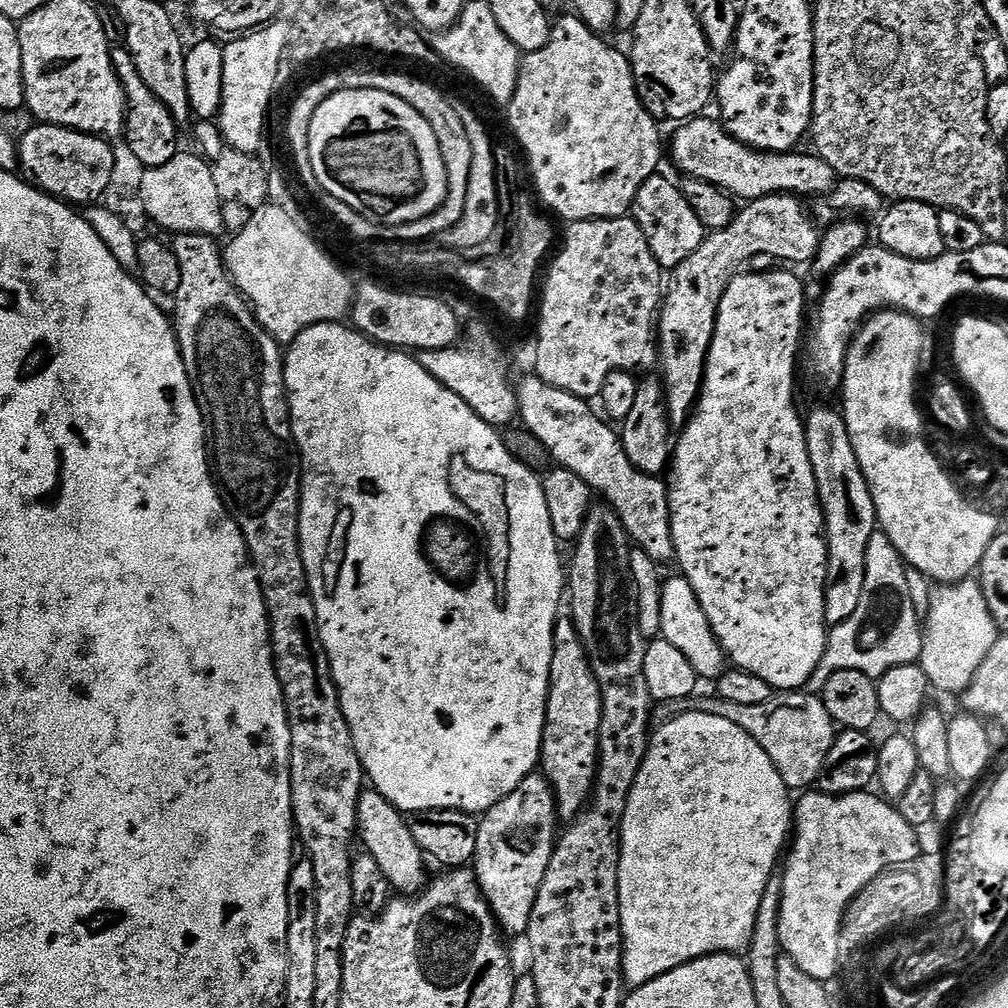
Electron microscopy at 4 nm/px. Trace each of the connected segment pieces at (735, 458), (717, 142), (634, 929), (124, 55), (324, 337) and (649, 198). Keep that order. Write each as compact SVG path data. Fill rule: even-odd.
M751 270L745 271L743 274L738 274L728 283L728 287L723 289L720 294L720 305L718 306L718 318L714 326L714 338L712 345L708 351L706 358L706 370L704 371L704 384L700 387L700 398L696 402L694 415L684 425L679 433L678 439L675 441L670 457L670 467L666 472L666 483L668 485L668 501L670 502L670 522L672 523L672 537L674 538L674 550L676 551L675 563L680 564L679 571L690 582L690 586L694 590L694 594L698 594L698 602L702 606L702 611L706 613L706 619L710 621L710 630L714 630L714 638L718 638L718 642L722 646L725 657L735 667L746 670L750 674L758 674L758 678L762 678L762 682L770 682L770 686L777 693L795 692L803 689L807 685L809 678L814 674L814 670L818 670L818 666L822 662L822 654L828 645L828 633L830 625L826 622L826 602L824 601L824 591L826 590L826 566L828 565L828 540L824 536L824 511L820 505L820 495L818 494L818 482L814 478L814 466L810 462L810 454L808 453L808 434L804 430L804 420L802 416L796 413L796 355L801 355L802 352L802 337L806 332L806 322L804 324L804 284L795 276L795 271L784 270L788 272L771 272L765 270L762 272L754 272Z
M693 118L681 123L672 136L672 160L678 171L685 172L685 177L705 180L740 202L781 194L815 198L831 192L838 183L836 171L815 154L799 156L796 150L757 152L734 139L723 123L704 119Z
M695 710L679 713L665 719L663 723L657 732L655 729L651 733L642 770L638 770L638 778L634 778L630 798L626 802L626 814L620 823L618 906L624 943L624 982L629 989L641 988L646 982L678 966L689 964L690 961L703 956L712 956L715 952L743 953L754 934L754 918L758 918L758 905L762 902L762 894L774 878L775 872L772 871L775 868L777 871L778 861L785 851L790 829L794 824L794 800L793 797L788 797L791 796L790 789L786 786L782 774L778 774L774 762L770 762L770 754L766 754L766 750L762 750L762 746L758 746L758 742L754 742L754 738L750 738L750 734L742 730L742 726L734 726L734 722L726 722L726 718Z
M116 46L112 48L112 65L116 71L118 82L124 91L124 134L123 143L128 143L132 156L145 169L165 166L178 153L176 146L176 131L178 125L176 119L154 98L154 90L142 82L142 74L138 74L138 66L134 66L134 58L127 47Z
M344 322L316 324L308 329L302 330L295 341L287 345L283 353L284 358L284 386L288 394L288 415L292 418L292 438L296 441L296 451L300 454L302 465L302 479L300 482L300 557L304 563L304 569L308 575L308 589L314 598L314 610L318 618L318 634L322 646L328 655L328 661L332 667L332 681L336 683L336 689L340 695L340 705L344 711L346 722L352 731L356 753L364 767L365 777L370 781L375 791L381 792L395 808L405 814L420 811L438 811L440 809L452 809L454 811L471 814L483 814L500 801L506 794L510 794L520 785L526 777L537 771L540 762L540 751L542 750L542 734L546 726L546 702L550 690L550 662L554 654L554 630L556 622L561 615L560 599L566 596L566 572L560 568L561 545L554 534L554 526L550 526L550 510L546 510L546 494L541 477L532 469L522 466L506 450L501 433L492 425L478 418L442 382L430 375L415 355L404 350L385 348L383 344L368 339L355 328Z
M663 174L651 176L642 190L638 190L630 212L638 226L642 226L642 234L646 234L646 242L650 242L650 250L661 269L678 267L686 262L686 258L690 258L690 254L694 254L694 250L698 250L698 246L702 246L706 229L702 222L698 222L698 214L694 214L690 202L686 202L681 185L667 180Z

